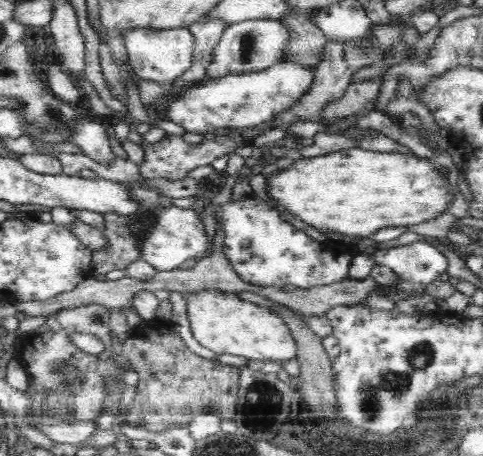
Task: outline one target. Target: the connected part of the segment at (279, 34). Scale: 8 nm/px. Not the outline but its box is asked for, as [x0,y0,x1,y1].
[207,19,285,79]

